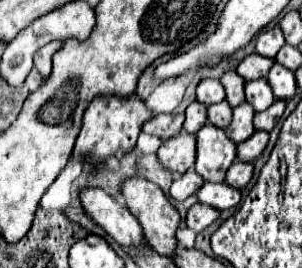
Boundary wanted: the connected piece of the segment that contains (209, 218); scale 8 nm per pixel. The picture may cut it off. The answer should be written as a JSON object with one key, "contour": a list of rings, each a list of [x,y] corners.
{"contour":[[[195,203],[189,211],[187,211],[187,227],[193,229],[195,233],[203,231],[205,227],[209,227],[215,219],[219,217],[219,211],[217,209],[209,209],[209,205],[201,205],[201,203]]]}

